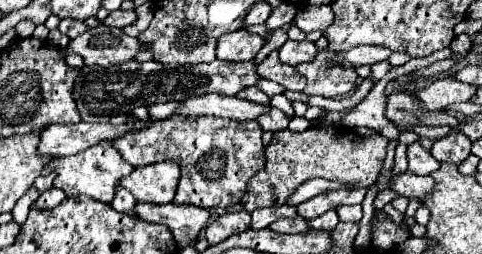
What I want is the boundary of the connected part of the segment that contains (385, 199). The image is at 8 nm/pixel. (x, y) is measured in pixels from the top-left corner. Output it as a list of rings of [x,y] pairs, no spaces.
[[[386,187],[383,191],[381,191],[378,196],[374,200],[374,208],[375,210],[382,210],[383,207],[390,203],[393,199],[400,197],[400,195]]]

